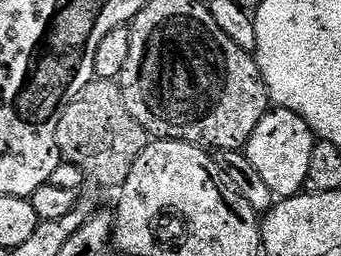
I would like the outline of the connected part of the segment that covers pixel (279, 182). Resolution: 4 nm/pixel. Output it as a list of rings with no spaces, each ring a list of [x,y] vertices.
[[[272,106],[261,117],[257,129],[249,137],[245,154],[247,160],[261,173],[265,185],[279,199],[287,199],[291,195],[300,194],[306,188],[309,161],[312,160],[313,149],[317,140],[309,125],[300,115],[284,107]]]

